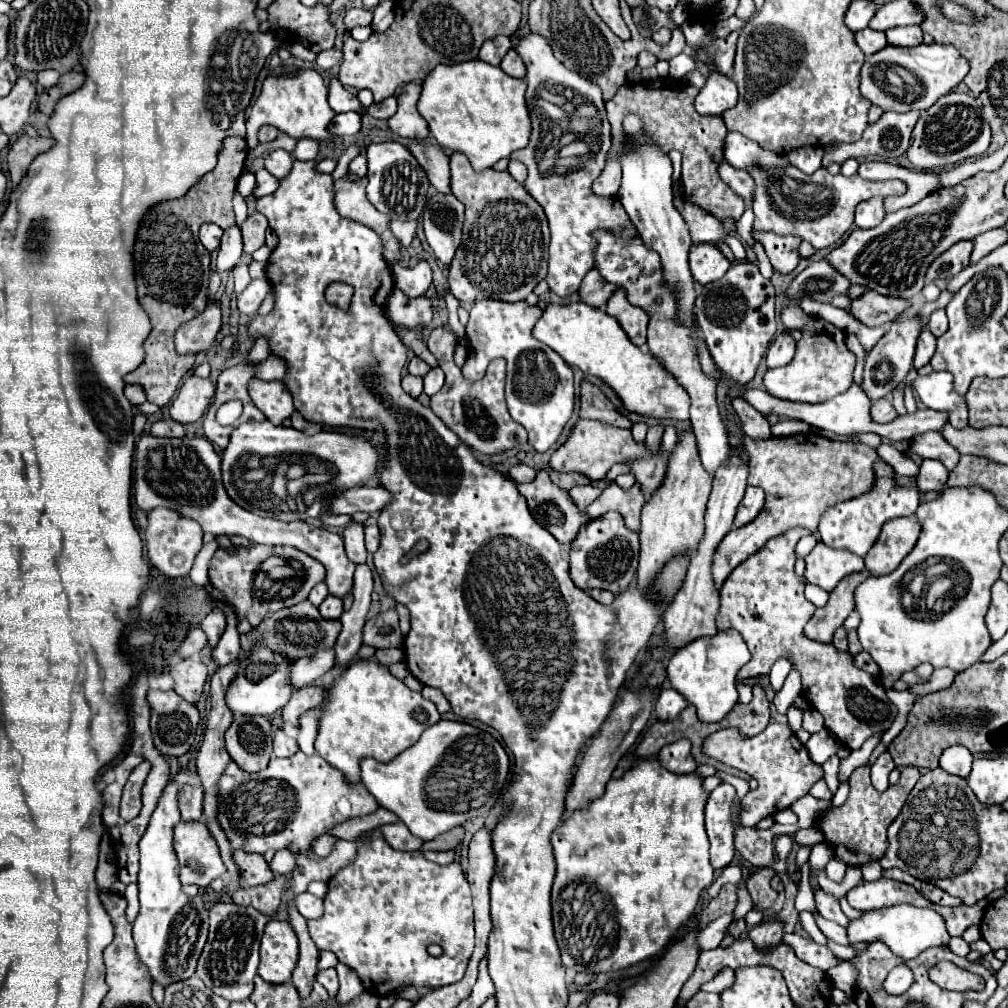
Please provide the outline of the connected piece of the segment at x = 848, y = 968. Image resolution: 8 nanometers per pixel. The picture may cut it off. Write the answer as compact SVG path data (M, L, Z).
M841 962L837 968L827 972L827 978L847 994L855 992L855 970L849 962Z

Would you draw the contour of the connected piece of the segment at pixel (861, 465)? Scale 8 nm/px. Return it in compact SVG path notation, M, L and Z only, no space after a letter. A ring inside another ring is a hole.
M813 432L767 440L753 440L745 436L743 452L747 454L749 464L747 484L761 486L765 490L765 506L755 522L749 522L743 530L739 530L739 536L737 530L733 530L725 536L725 542L719 544L713 562L713 578L717 586L725 582L737 564L747 560L747 548L755 554L765 540L793 528L805 528L811 534L817 534L819 518L825 510L865 494L875 484L873 464L877 452L861 442L835 442Z

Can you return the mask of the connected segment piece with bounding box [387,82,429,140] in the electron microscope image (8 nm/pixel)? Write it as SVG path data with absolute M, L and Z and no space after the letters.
M409 82L407 86L403 86L403 90L397 96L399 108L387 120L391 132L407 140L423 140L429 136L429 126L423 120L423 116L417 112L419 92L421 92L421 86L417 82Z

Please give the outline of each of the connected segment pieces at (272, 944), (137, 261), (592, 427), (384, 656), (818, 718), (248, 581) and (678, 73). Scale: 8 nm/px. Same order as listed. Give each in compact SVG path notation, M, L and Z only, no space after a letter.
M269 920L261 940L259 976L271 984L289 982L297 964L297 954L297 936L291 924L283 920Z
M231 136L223 140L223 150L219 150L217 166L205 174L183 198L167 200L155 204L141 220L139 232L133 248L133 266L137 276L137 298L143 310L151 318L151 334L143 342L145 362L141 362L131 374L127 374L125 384L139 384L145 388L147 400L157 406L171 402L183 374L193 368L195 356L177 356L173 346L175 330L201 314L207 306L207 284L209 284L209 252L201 244L197 232L203 222L213 222L221 228L231 228L235 224L235 212L231 198L237 186L237 178L243 172L247 158L247 144L243 138Z
M579 420L573 426L565 444L561 444L553 452L551 468L557 472L581 472L581 474L589 476L591 480L601 480L601 478L605 478L607 470L613 464L627 464L631 468L631 472L635 474L635 480L641 484L643 496L649 500L651 494L655 494L655 488L659 488L665 478L669 456L671 456L671 452L649 452L645 442L637 442L633 438L631 430L607 426L607 424L593 422L593 420Z
M387 648L387 650L377 650L375 658L379 664L395 664L395 662L403 662L403 652L399 648Z
M807 708L807 710L805 710L805 716L803 716L803 728L805 728L807 732L811 732L811 734L823 730L823 728L825 728L823 716L821 716L815 708Z
M253 544L253 546L237 546L237 548L233 548L233 550L223 550L223 548L219 548L219 550L213 554L211 562L209 562L209 582L223 594L225 602L235 608L237 622L247 620L251 626L257 626L257 624L267 616L267 610L273 612L273 610L281 610L281 608L285 608L285 606L293 606L293 600L287 602L287 604L285 604L285 600L261 602L261 600L257 600L257 598L253 596L253 592L251 592L251 590L253 590L253 574L255 574L255 570L259 570L261 562L263 562L265 558L269 558L269 556L283 556L285 560L299 560L299 562L303 564L305 582L303 582L303 586L299 588L299 600L305 600L305 598L307 598L307 594L309 594L309 590L313 588L313 584L319 584L319 582L325 580L325 568L323 568L317 560L311 560L305 552L295 550L295 548L291 548L291 546L259 546L259 544L255 546L255 544Z
M683 52L675 58L671 58L669 66L671 66L671 76L673 78L683 78L685 74L689 74L695 68L695 58L689 52Z

